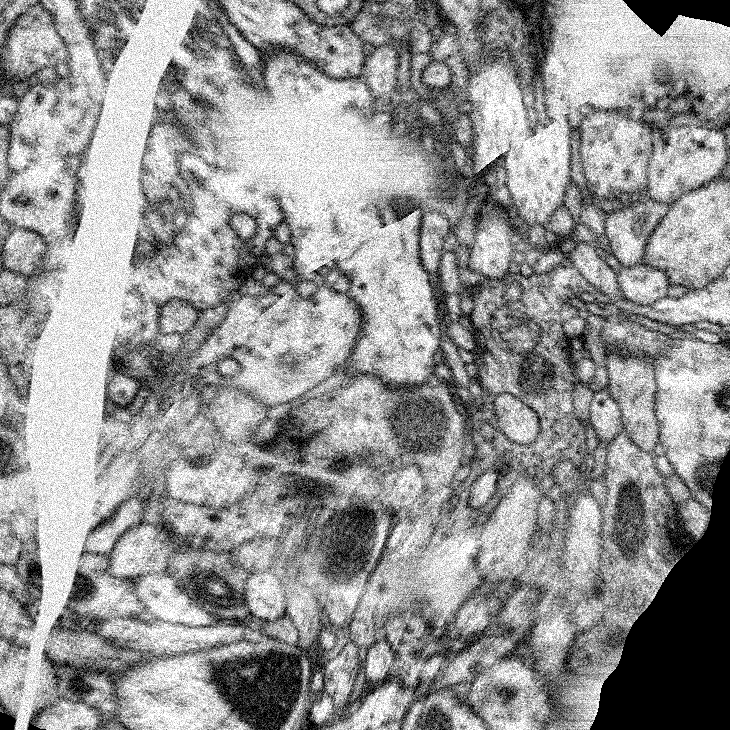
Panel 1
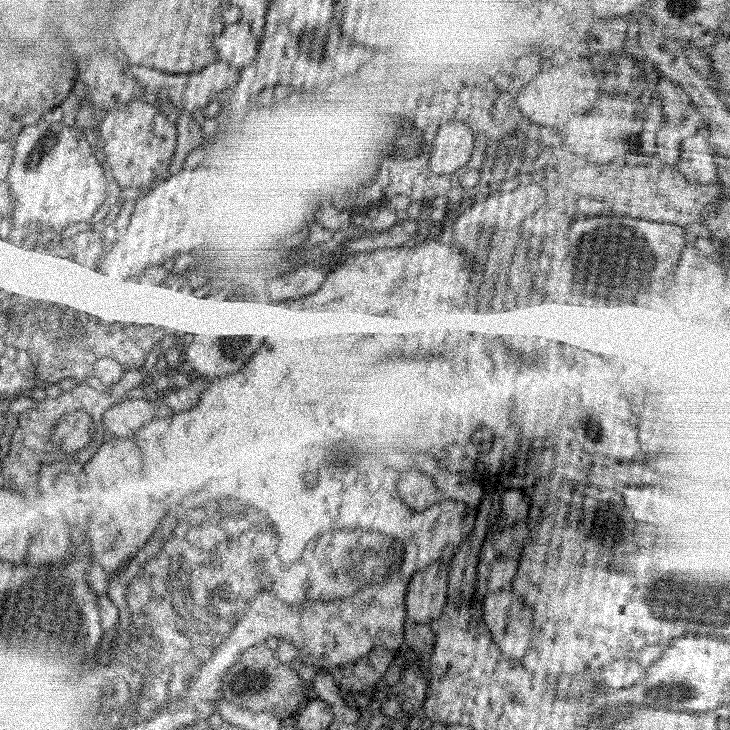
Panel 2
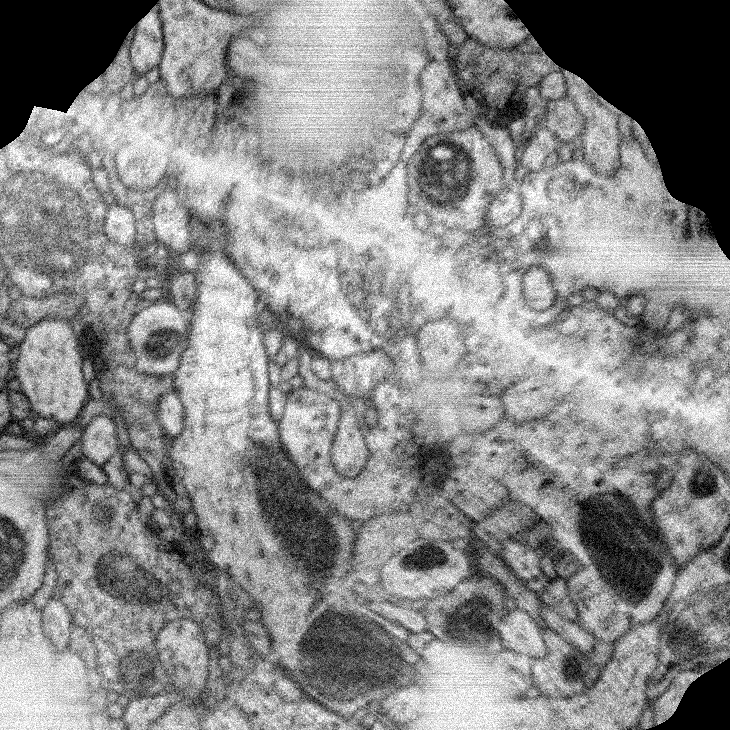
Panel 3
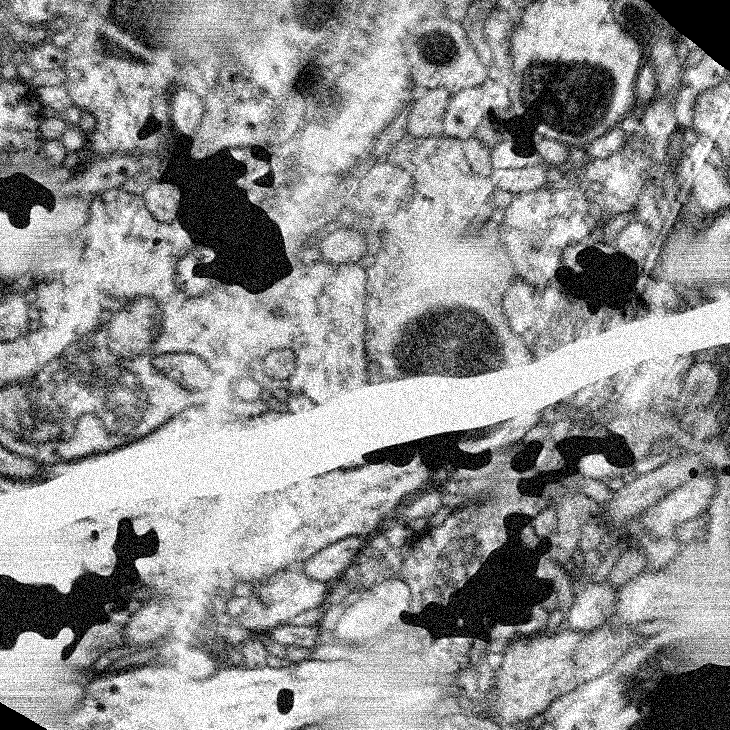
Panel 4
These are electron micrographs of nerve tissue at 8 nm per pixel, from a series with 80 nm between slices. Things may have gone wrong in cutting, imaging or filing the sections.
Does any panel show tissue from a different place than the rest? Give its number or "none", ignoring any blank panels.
none

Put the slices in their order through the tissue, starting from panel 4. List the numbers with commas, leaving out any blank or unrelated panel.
4, 1, 2, 3

